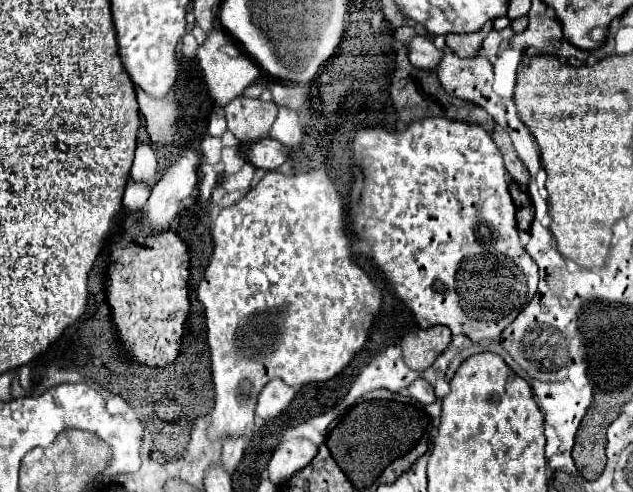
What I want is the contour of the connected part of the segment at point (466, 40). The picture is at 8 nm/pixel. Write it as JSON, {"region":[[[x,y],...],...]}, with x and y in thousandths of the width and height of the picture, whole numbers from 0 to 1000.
{"region":[[[769,43],[760,63],[750,67],[712,67],[706,71],[706,96],[712,96],[725,116],[750,116],[760,100],[763,79],[779,59],[779,43]]]}

